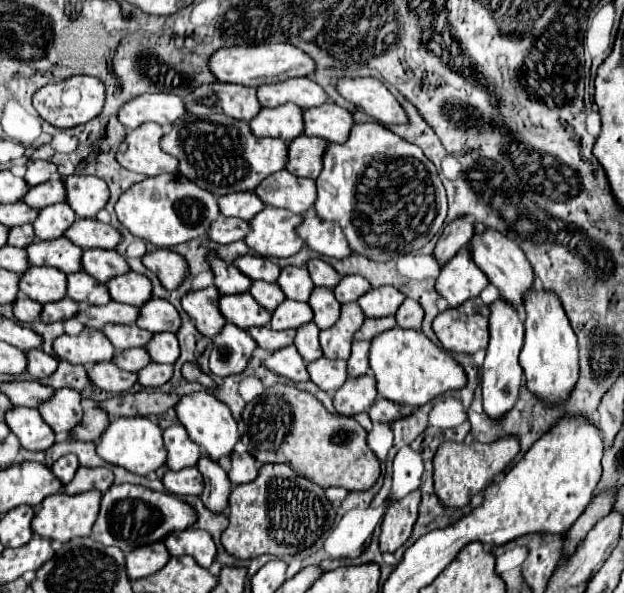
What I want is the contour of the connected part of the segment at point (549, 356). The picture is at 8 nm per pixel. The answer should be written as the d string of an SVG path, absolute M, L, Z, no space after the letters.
M528 290L524 294L524 312L526 312L526 338L520 352L520 366L524 368L526 386L536 392L546 404L562 402L568 398L570 390L578 380L578 346L576 334L570 326L570 320L552 290Z

